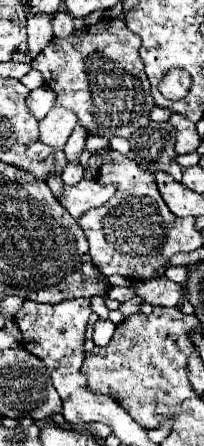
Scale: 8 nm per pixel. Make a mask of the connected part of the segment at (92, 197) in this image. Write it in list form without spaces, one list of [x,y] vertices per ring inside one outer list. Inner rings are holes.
[[[80,180],[76,186],[64,186],[58,202],[72,214],[74,220],[78,220],[92,206],[106,204],[114,192],[116,192],[116,186],[112,184],[102,186],[96,180]]]

